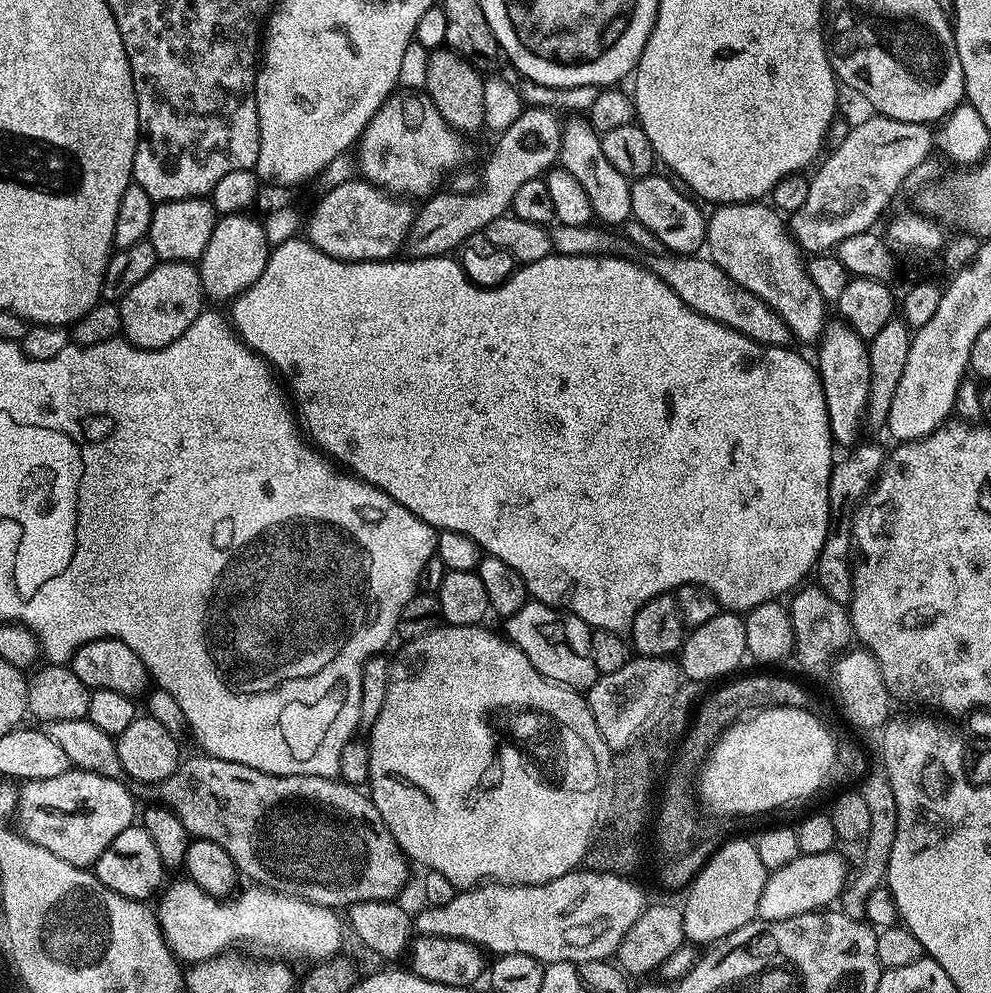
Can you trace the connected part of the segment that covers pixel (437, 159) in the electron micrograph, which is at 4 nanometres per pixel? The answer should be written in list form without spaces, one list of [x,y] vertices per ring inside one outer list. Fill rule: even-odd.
[[[397,90],[370,118],[359,138],[359,175],[396,198],[427,198],[441,191],[440,183],[447,181],[463,162],[464,144],[460,139],[461,133],[444,121],[427,94],[420,90]]]

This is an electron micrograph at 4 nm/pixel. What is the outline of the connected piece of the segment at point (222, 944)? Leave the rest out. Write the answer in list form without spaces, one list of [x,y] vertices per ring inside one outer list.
[[[187,878],[171,884],[163,889],[159,897],[158,919],[164,940],[182,962],[218,956],[236,946],[232,944],[239,940],[265,940],[281,948],[288,956],[305,956],[308,962],[329,960],[341,951],[340,939],[345,932],[342,920],[336,917],[339,915],[333,909],[326,906],[311,904],[296,896],[284,896],[280,892],[269,892],[267,888],[259,886],[249,887],[249,892],[241,891],[229,902],[221,902]]]

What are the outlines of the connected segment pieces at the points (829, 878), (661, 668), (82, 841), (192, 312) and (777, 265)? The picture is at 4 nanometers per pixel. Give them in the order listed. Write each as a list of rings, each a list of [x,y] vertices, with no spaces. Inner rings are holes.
[[[833,850],[809,856],[801,854],[794,858],[794,862],[790,862],[790,866],[782,866],[771,873],[762,890],[762,898],[758,898],[757,917],[761,920],[785,920],[835,905],[850,880],[848,864],[838,853]]]
[[[637,655],[614,674],[597,675],[592,688],[587,689],[586,699],[590,714],[598,726],[598,734],[613,753],[637,743],[636,735],[644,727],[655,725],[659,716],[668,707],[670,700],[682,685],[679,663],[667,656]]]
[[[69,770],[58,774],[58,778],[42,778],[41,780],[25,780],[19,785],[18,795],[16,798],[16,810],[14,820],[20,823],[18,828],[19,835],[24,836],[30,842],[34,842],[38,846],[46,846],[46,850],[50,850],[50,854],[54,854],[58,858],[62,858],[66,862],[70,862],[74,866],[87,869],[89,866],[95,865],[97,858],[102,854],[102,850],[106,850],[106,846],[110,846],[110,842],[114,842],[114,838],[118,838],[118,834],[122,834],[122,830],[133,827],[135,818],[138,816],[138,808],[136,812],[136,800],[132,797],[132,792],[127,788],[129,785],[123,779],[115,780],[114,778],[106,778],[99,776],[93,772],[82,772],[79,770]]]
[[[166,260],[157,263],[156,268],[150,270],[150,274],[146,274],[146,278],[142,278],[142,282],[138,282],[138,286],[130,289],[130,294],[126,294],[120,299],[118,307],[120,309],[120,330],[123,339],[127,340],[129,344],[136,348],[170,346],[170,342],[182,338],[182,334],[186,334],[190,322],[194,322],[194,318],[198,318],[200,313],[205,311],[206,297],[200,281],[200,269],[195,263],[186,260]]]
[[[764,202],[719,205],[706,220],[706,252],[734,282],[771,306],[797,341],[819,341],[826,323],[826,301],[810,278],[805,253],[775,208]]]

